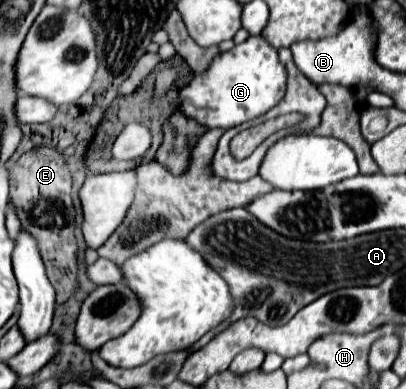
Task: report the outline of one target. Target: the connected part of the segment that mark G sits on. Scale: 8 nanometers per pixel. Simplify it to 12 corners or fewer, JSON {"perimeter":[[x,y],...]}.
{"perimeter":[[252,35],[180,91],[178,109],[232,129],[278,105],[288,73]]}

